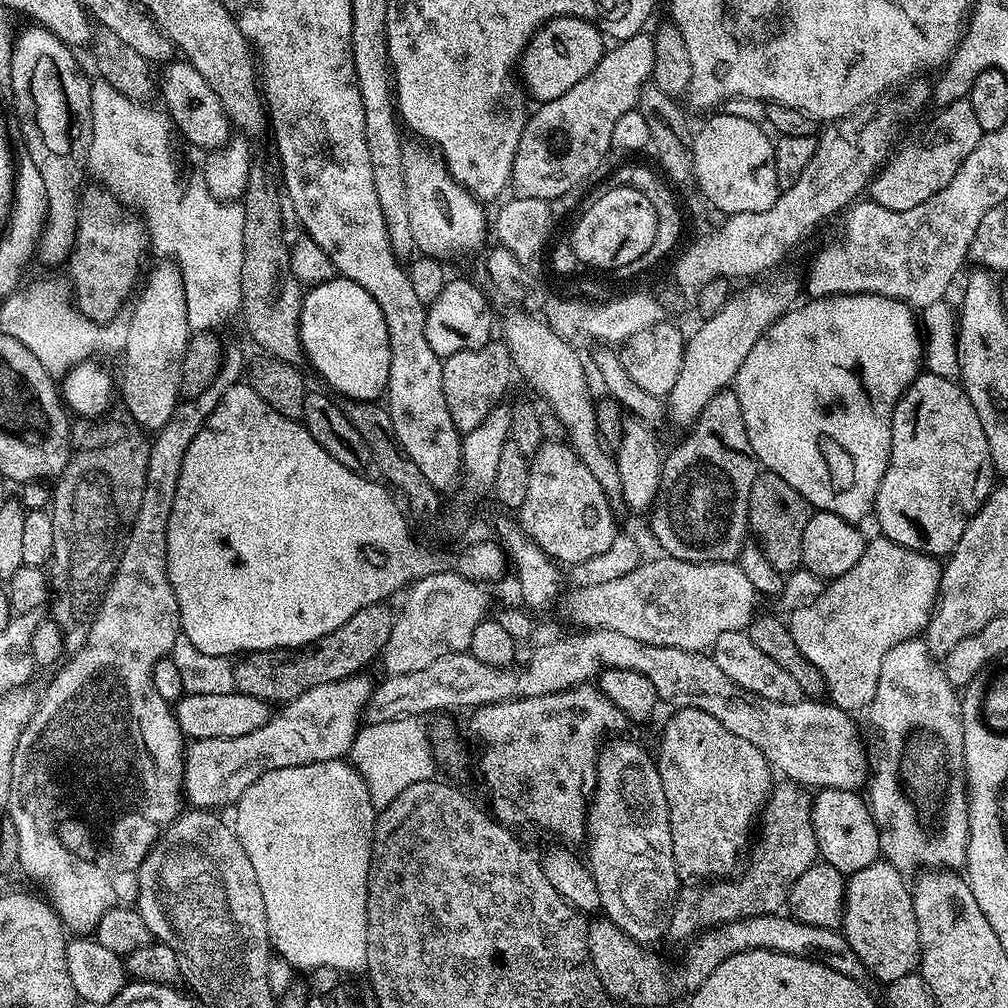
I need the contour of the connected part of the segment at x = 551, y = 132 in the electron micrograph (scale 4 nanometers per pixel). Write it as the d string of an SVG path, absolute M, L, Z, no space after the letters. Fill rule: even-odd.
M651 35L631 36L629 40L621 40L613 45L613 48L611 45L605 51L598 66L594 66L594 70L590 70L590 74L582 78L582 82L570 86L570 90L566 90L566 94L558 98L543 101L537 107L540 109L532 117L527 117L512 167L511 187L516 188L516 196L551 202L566 194L571 188L580 188L583 180L603 162L608 148L613 147L614 122L618 122L618 118L637 107L640 92L649 83L656 61L656 45Z

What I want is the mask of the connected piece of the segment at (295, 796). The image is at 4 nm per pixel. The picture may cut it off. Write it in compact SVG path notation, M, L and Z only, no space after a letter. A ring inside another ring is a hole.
M345 759L327 760L326 762L303 764L302 767L280 767L260 776L258 782L252 783L243 792L235 805L236 824L234 831L246 856L253 863L258 886L262 891L263 904L266 906L267 932L269 945L292 966L311 972L320 966L330 966L341 972L363 971L368 963L369 944L366 942L368 929L368 882L369 866L372 864L373 830L376 822L376 809L371 800L365 780L357 768Z

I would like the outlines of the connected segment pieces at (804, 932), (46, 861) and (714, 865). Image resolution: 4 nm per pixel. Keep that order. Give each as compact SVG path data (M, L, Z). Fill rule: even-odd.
M786 914L774 916L755 916L749 920L736 920L733 924L726 924L715 929L714 934L704 934L699 937L697 948L688 952L688 964L677 970L676 976L688 987L695 990L706 982L710 974L726 958L739 952L749 952L765 948L771 952L781 952L791 956L804 956L808 960L818 960L821 964L828 965L838 974L860 978L865 975L865 970L860 965L860 960L854 954L852 947L844 941L843 935L836 928L818 928L799 924Z
M232 348L223 353L220 369L216 371L214 382L206 386L206 390L199 394L198 398L185 400L176 405L174 414L170 414L170 422L160 428L155 433L148 445L148 469L146 470L146 482L142 490L142 506L138 506L138 518L134 518L134 526L128 535L128 541L124 547L124 553L120 556L120 565L112 577L112 586L104 595L104 601L100 604L100 610L91 621L92 629L88 632L88 641L80 648L80 653L67 661L68 666L64 673L52 684L45 700L39 703L35 715L32 716L31 723L25 729L22 738L18 744L18 750L12 763L12 798L6 809L14 822L14 830L18 834L18 854L20 855L19 867L24 868L24 872L32 880L37 880L42 884L48 894L52 908L60 918L60 923L69 933L88 934L97 926L99 920L104 914L112 908L118 908L135 901L136 893L140 886L140 868L144 864L144 859L148 857L152 847L160 839L162 833L168 825L173 823L181 815L180 800L182 804L182 789L184 787L184 758L186 755L186 738L180 732L180 727L176 722L173 709L169 701L163 700L154 690L154 666L158 661L165 659L171 653L175 646L175 640L181 636L180 630L180 611L176 595L172 589L172 583L168 577L168 527L170 526L170 514L174 510L174 494L178 494L178 480L182 470L182 462L186 458L186 450L190 450L190 442L202 430L202 426L210 418L210 414L220 404L220 399L241 379L240 371L245 371L244 352L240 348ZM92 840L108 840L108 860L101 864L91 864L88 860L83 860L76 851L82 855L88 856L92 852Z
M678 708L671 714L673 716L664 724L660 749L654 752L654 759L668 803L676 874L684 882L712 882L717 878L731 877L737 871L740 851L748 844L752 819L769 803L774 787L773 769L769 768L758 746L750 746L750 742L738 738L738 734L730 734L718 718L710 718L710 714L702 714L702 710L693 708Z

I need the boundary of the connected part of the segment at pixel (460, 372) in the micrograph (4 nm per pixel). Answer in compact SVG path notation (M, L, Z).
M489 342L481 348L471 348L465 352L459 352L453 356L443 357L442 360L442 394L446 394L446 402L450 410L450 418L454 426L462 434L474 430L492 412L496 400L508 388L508 383L514 377L512 356L502 342Z

